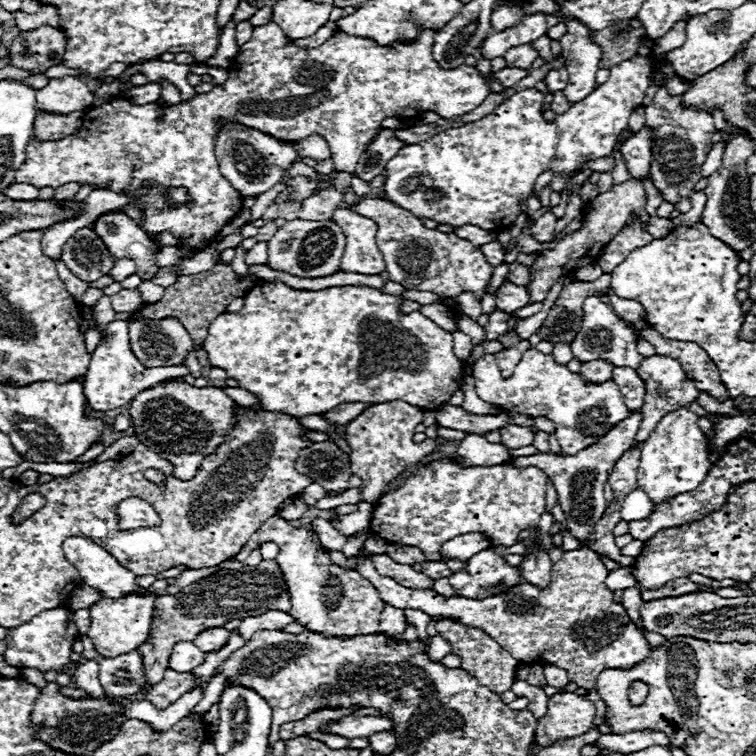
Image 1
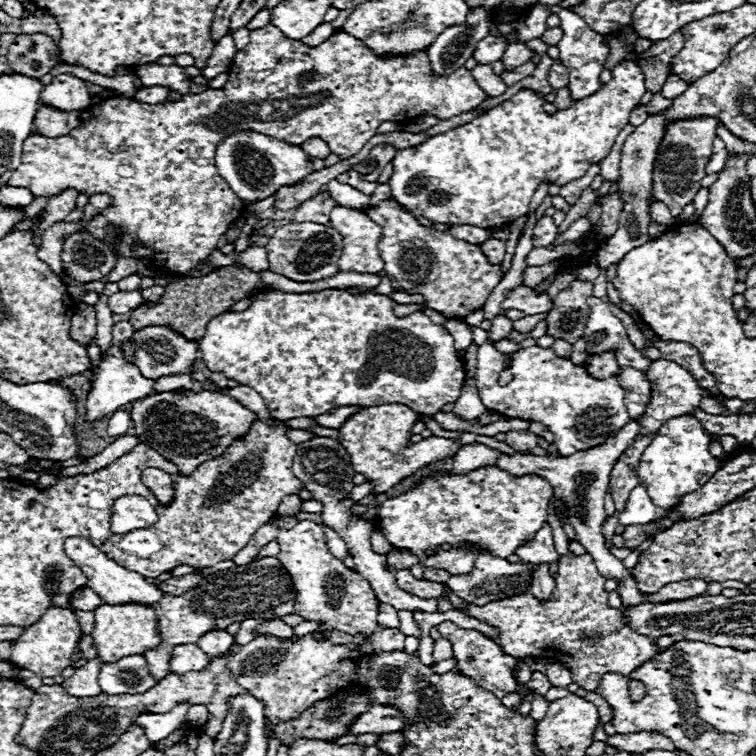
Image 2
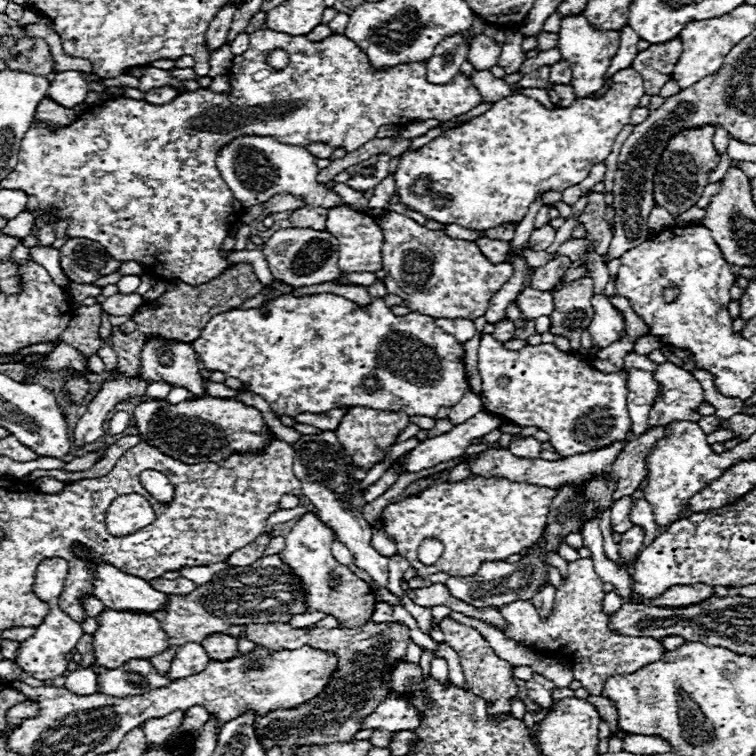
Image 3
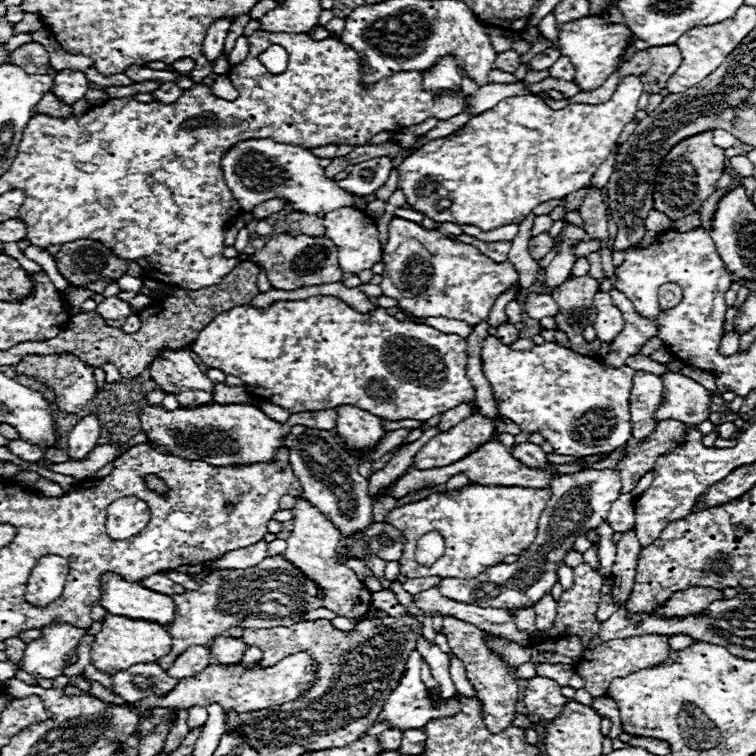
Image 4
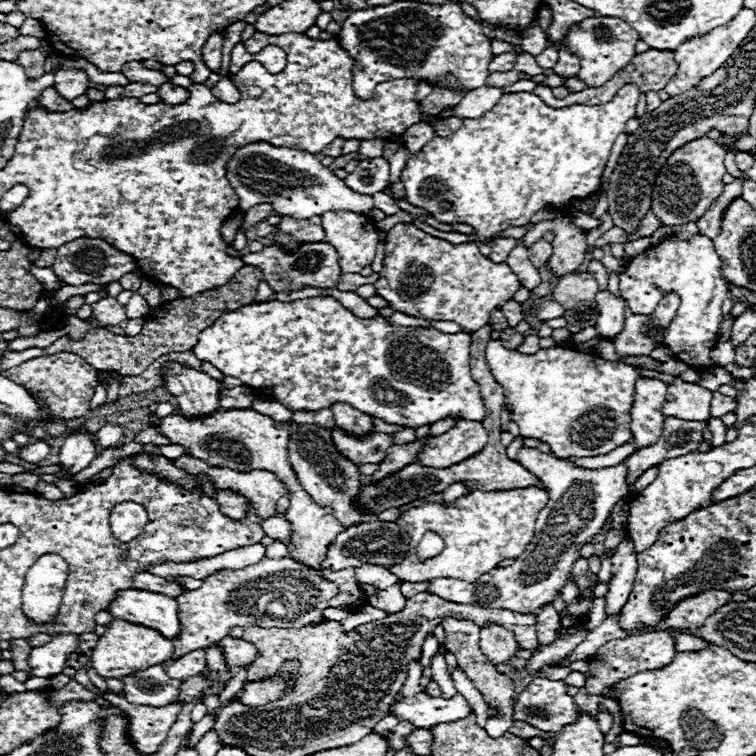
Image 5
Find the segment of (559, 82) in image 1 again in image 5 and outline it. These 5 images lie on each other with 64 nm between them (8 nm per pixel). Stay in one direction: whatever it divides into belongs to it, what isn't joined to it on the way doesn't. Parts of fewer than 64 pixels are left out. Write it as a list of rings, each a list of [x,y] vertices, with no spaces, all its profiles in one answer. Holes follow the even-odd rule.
[[[562,44],[562,48],[560,48],[560,58],[558,58],[556,66],[552,68],[552,72],[558,74],[558,76],[574,78],[574,76],[578,74],[578,70],[580,70],[580,60],[578,60],[574,54],[570,54],[568,48]]]

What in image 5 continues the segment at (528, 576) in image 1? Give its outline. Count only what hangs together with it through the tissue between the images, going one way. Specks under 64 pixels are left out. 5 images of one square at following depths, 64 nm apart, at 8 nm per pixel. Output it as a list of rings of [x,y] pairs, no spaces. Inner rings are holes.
[[[552,604],[542,606],[540,614],[536,614],[536,632],[538,632],[538,642],[540,644],[550,644],[562,634],[560,616],[554,610]]]

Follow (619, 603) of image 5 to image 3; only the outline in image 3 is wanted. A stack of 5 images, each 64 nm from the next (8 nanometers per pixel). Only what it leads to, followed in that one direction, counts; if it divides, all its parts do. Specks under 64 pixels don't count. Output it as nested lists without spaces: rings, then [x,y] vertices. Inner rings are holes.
[[[632,526],[630,530],[622,534],[622,540],[620,540],[620,556],[622,556],[620,562],[622,564],[626,564],[626,560],[638,554],[638,550],[642,548],[642,540],[644,540],[644,530],[640,526]]]

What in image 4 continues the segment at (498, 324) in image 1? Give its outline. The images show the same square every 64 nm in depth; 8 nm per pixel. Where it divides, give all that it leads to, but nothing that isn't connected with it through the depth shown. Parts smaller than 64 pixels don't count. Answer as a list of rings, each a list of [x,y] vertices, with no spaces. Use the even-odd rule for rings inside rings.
[[[500,324],[496,328],[496,338],[500,338],[500,342],[504,342],[506,346],[510,346],[514,340],[518,340],[518,330],[512,324]]]

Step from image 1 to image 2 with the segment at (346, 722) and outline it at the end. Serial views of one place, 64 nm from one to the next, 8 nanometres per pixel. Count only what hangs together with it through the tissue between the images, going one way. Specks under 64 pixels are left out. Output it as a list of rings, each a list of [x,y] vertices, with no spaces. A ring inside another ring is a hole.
[[[372,706],[368,714],[360,714],[356,722],[350,726],[350,734],[386,734],[386,732],[398,732],[402,730],[404,722],[396,708],[392,706]]]

